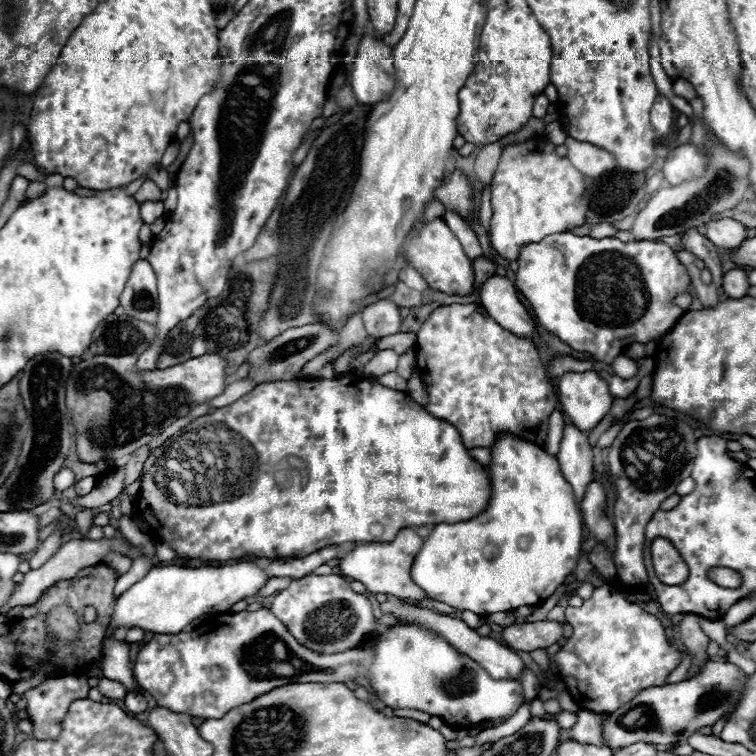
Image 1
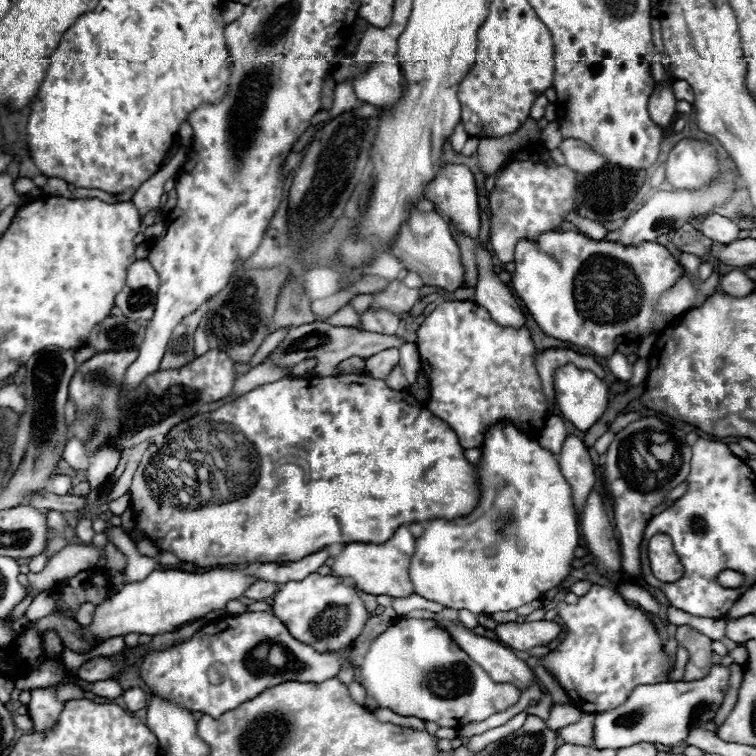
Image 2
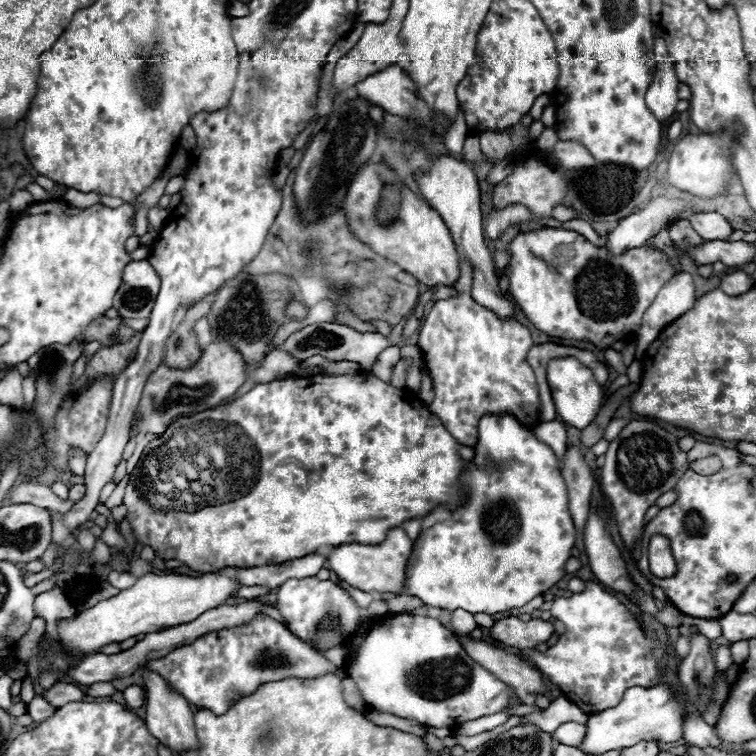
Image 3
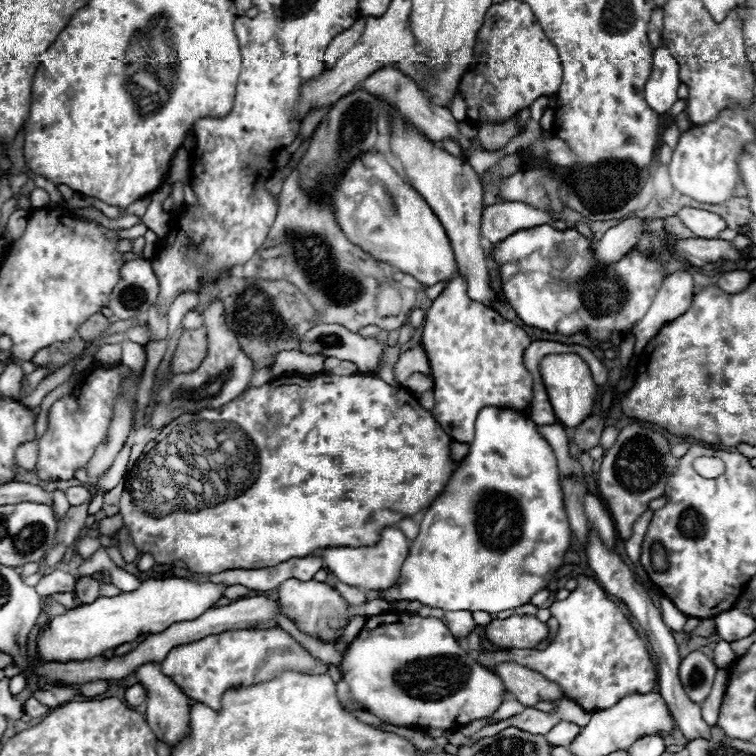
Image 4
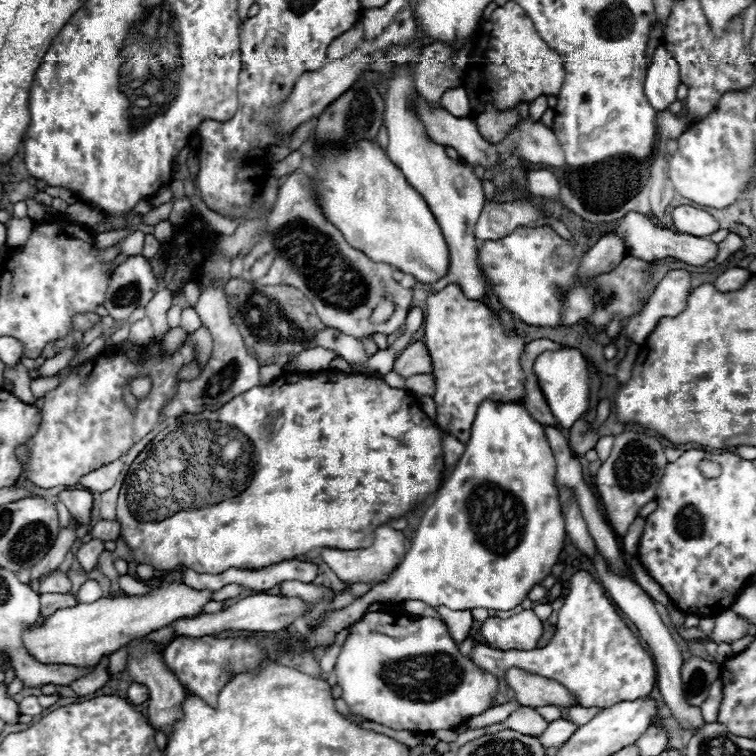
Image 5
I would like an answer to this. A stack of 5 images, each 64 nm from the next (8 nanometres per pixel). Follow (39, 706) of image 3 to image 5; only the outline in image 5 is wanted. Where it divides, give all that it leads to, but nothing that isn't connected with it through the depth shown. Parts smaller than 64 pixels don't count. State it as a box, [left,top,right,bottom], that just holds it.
[18,696,42,716]

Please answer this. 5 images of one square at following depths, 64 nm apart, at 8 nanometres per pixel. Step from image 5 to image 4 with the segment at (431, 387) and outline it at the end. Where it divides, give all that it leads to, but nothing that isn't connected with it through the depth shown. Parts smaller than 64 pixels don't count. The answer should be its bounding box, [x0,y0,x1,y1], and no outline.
[404,372,434,394]

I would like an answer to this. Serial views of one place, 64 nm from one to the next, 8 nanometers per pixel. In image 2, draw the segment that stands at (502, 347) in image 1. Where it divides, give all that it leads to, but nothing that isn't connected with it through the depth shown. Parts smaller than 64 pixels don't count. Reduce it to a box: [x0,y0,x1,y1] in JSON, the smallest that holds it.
[416,300,548,448]

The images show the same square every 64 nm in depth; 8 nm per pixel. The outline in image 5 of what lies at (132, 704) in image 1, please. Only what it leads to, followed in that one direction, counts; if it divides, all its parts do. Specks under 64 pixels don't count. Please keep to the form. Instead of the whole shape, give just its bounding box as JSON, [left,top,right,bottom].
[126,684,150,704]

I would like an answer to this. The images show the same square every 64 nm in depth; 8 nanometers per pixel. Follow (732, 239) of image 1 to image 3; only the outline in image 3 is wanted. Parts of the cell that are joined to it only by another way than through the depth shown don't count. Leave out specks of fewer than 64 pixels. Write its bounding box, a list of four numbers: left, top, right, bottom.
[686,212,732,240]

